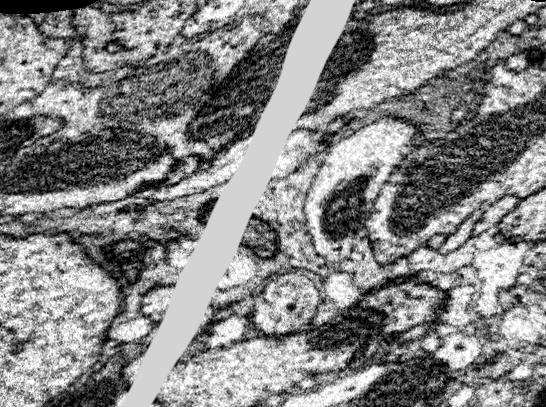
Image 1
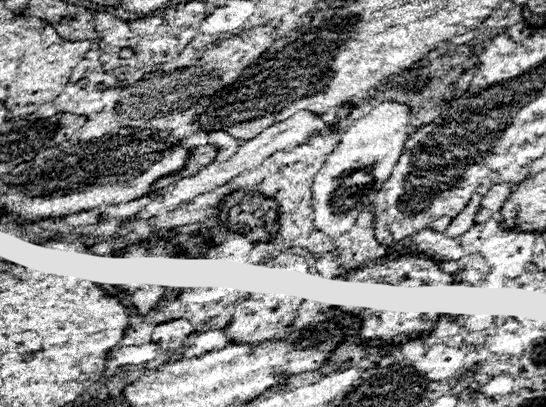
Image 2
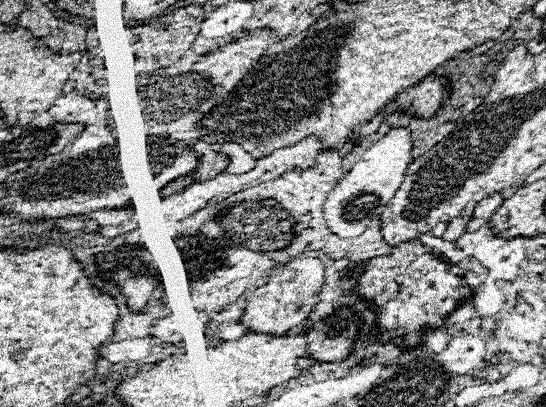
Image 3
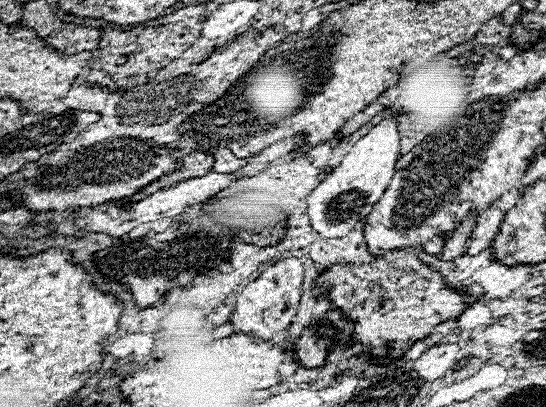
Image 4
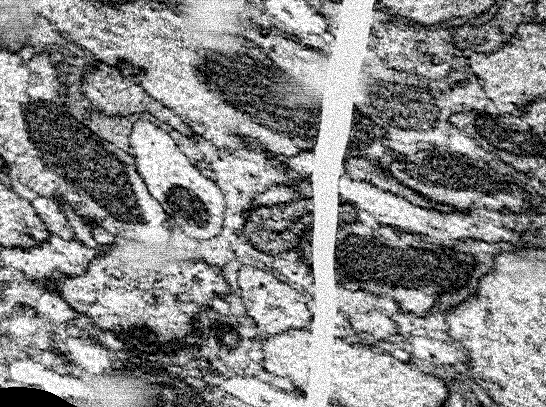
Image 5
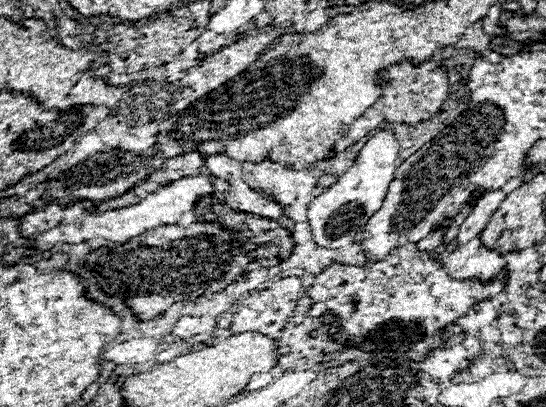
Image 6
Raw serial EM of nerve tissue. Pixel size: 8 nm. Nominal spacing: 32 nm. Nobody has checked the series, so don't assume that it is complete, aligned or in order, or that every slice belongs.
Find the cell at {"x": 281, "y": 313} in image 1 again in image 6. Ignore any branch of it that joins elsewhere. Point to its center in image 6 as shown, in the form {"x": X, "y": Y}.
{"x": 266, "y": 312}

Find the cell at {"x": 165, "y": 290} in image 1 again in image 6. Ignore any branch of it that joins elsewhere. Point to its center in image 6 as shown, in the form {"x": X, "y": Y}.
{"x": 193, "y": 330}

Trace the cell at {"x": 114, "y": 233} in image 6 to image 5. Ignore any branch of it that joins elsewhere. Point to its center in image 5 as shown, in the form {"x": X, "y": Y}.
{"x": 388, "y": 209}

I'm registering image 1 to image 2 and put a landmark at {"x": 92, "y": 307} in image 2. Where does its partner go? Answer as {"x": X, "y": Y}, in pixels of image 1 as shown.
{"x": 80, "y": 286}

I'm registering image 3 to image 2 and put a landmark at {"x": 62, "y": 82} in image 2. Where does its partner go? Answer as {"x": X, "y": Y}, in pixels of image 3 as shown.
{"x": 52, "y": 94}

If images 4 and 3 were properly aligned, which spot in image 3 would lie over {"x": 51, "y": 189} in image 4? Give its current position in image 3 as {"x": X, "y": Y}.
{"x": 42, "y": 198}

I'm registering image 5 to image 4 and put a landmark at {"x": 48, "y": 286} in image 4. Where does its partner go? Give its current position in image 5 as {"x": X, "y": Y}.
{"x": 515, "y": 289}

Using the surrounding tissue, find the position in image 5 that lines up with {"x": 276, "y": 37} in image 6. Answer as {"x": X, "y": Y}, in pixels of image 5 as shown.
{"x": 250, "y": 37}

